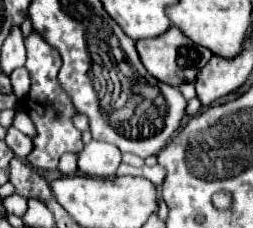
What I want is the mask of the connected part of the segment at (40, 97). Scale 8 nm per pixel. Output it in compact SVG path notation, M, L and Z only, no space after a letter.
M32 32L26 40L26 50L28 50L28 60L26 68L32 78L32 86L28 96L24 98L24 106L28 108L30 118L36 124L36 138L34 138L34 150L28 154L28 160L32 166L42 168L42 170L56 170L58 160L64 152L80 152L84 148L80 140L80 130L76 130L70 122L74 116L74 108L70 108L70 98L66 98L64 90L58 86L58 70L62 60L58 58L58 52L50 48L38 32Z

